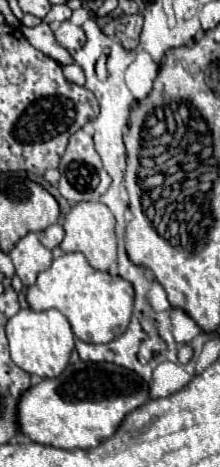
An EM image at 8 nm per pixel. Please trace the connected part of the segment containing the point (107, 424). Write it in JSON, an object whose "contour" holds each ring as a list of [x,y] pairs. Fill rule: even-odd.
{"contour":[[[84,363],[68,365],[56,379],[44,379],[18,403],[20,429],[36,443],[60,449],[90,449],[104,443],[116,433],[124,415],[138,409],[148,401],[148,383],[132,381],[142,379],[138,373],[112,363]],[[122,379],[122,381],[118,381]]]}

